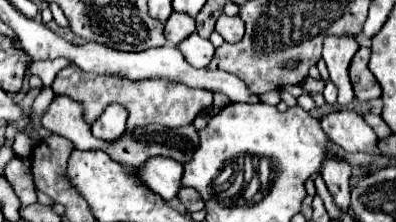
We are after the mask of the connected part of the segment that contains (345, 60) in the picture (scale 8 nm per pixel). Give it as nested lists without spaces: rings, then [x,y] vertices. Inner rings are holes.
[[[327,37],[323,45],[323,59],[329,69],[329,81],[333,81],[339,89],[339,105],[349,105],[355,99],[348,70],[357,49],[359,43],[355,37]]]

